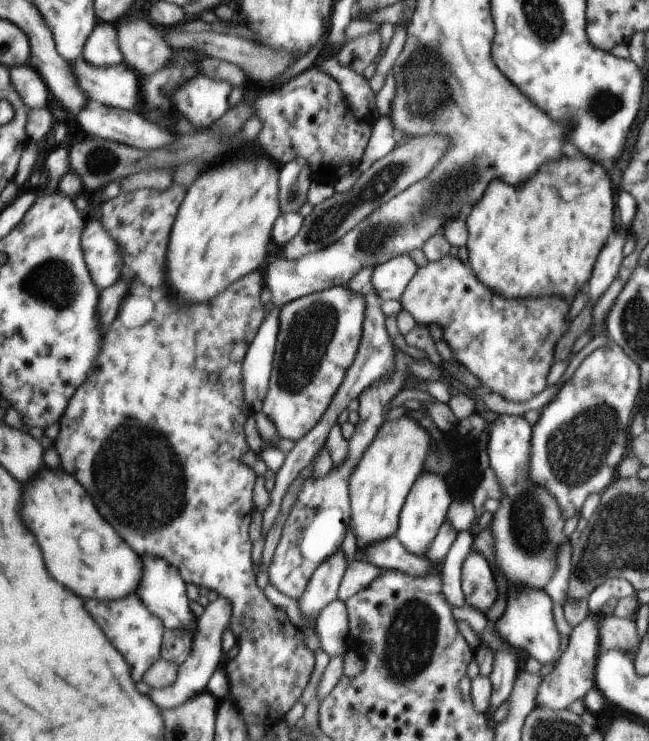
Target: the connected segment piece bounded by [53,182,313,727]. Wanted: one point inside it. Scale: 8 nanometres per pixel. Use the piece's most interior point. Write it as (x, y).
(156, 436)

